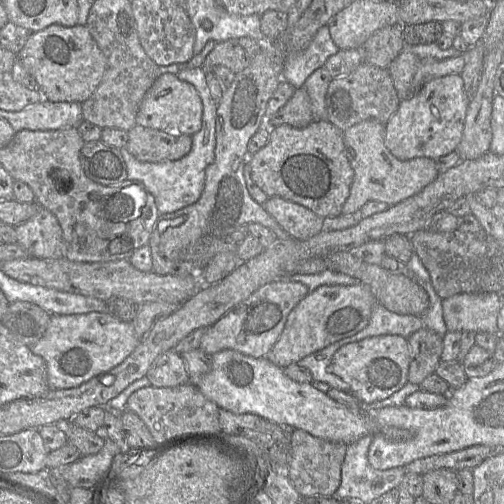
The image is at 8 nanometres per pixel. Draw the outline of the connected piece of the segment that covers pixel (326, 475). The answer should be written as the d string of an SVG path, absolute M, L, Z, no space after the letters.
M295 429L291 434L292 458L286 467L286 475L302 497L334 496L341 483L341 468L348 445L312 436Z

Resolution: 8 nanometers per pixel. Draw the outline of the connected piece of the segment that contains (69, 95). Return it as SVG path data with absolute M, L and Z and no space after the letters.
M53 24L32 33L22 50L19 61L37 81L37 89L50 102L85 102L98 88L106 72L106 57L83 25L65 27Z

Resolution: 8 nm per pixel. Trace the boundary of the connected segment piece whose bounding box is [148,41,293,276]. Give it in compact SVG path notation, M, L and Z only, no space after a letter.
M278 41L262 42L250 64L235 74L232 84L225 88L217 108L215 160L206 168L204 189L194 204L159 215L148 242L153 273L160 276L197 274L201 271L200 254L206 246L213 240L229 238L236 229L251 223L268 228L277 241L293 239L251 197L244 179L244 167L250 157L248 143L261 127L266 126L267 104L282 80L285 60L285 49Z

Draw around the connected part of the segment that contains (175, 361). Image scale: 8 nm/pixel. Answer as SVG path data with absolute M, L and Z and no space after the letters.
M174 349L156 358L146 377L153 387L174 387L189 382L184 360Z

